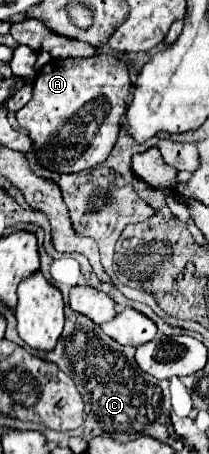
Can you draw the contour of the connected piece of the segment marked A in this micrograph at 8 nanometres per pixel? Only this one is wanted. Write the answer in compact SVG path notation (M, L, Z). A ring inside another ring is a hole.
M110 54L94 58L50 60L34 78L32 100L16 112L18 124L28 132L36 160L58 174L82 172L98 166L112 152L130 94L130 76L122 60Z

